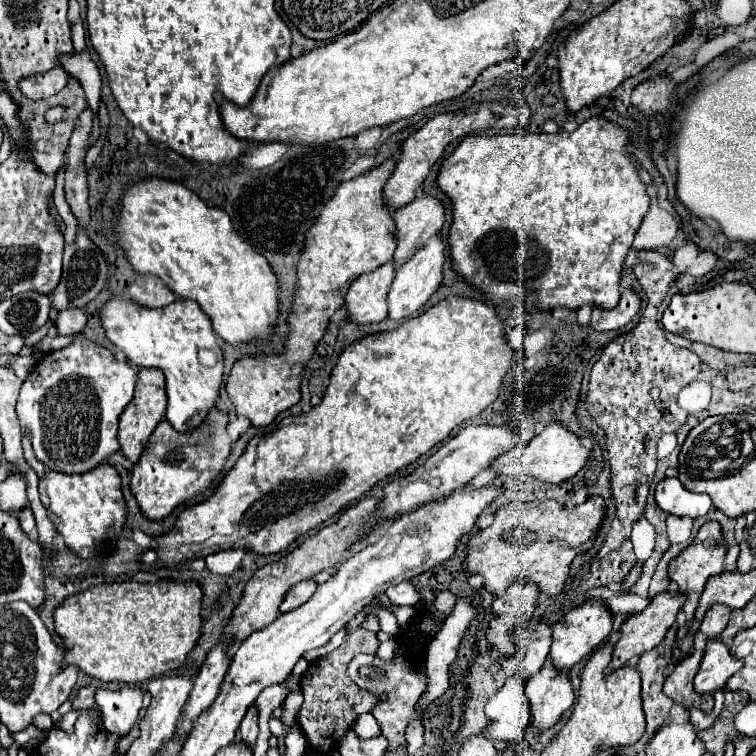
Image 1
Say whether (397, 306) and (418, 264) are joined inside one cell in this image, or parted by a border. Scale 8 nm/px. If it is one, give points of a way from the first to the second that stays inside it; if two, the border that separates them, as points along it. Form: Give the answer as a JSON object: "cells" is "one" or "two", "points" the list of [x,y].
{"cells":"one","points":[[418,289]]}

